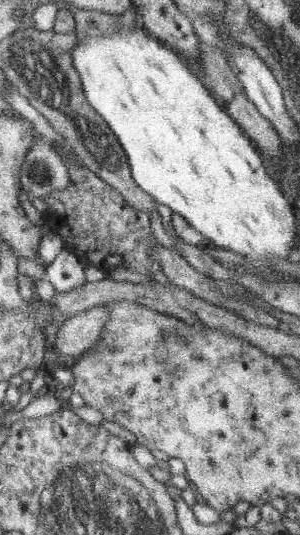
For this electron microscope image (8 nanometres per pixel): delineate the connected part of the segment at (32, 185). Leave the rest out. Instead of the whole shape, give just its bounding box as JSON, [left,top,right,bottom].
[19,136,69,200]

